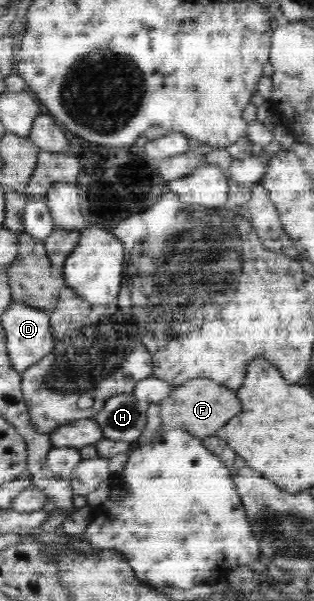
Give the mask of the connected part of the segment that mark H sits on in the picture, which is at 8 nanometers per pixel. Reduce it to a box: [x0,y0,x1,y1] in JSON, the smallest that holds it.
[93,393,149,443]

